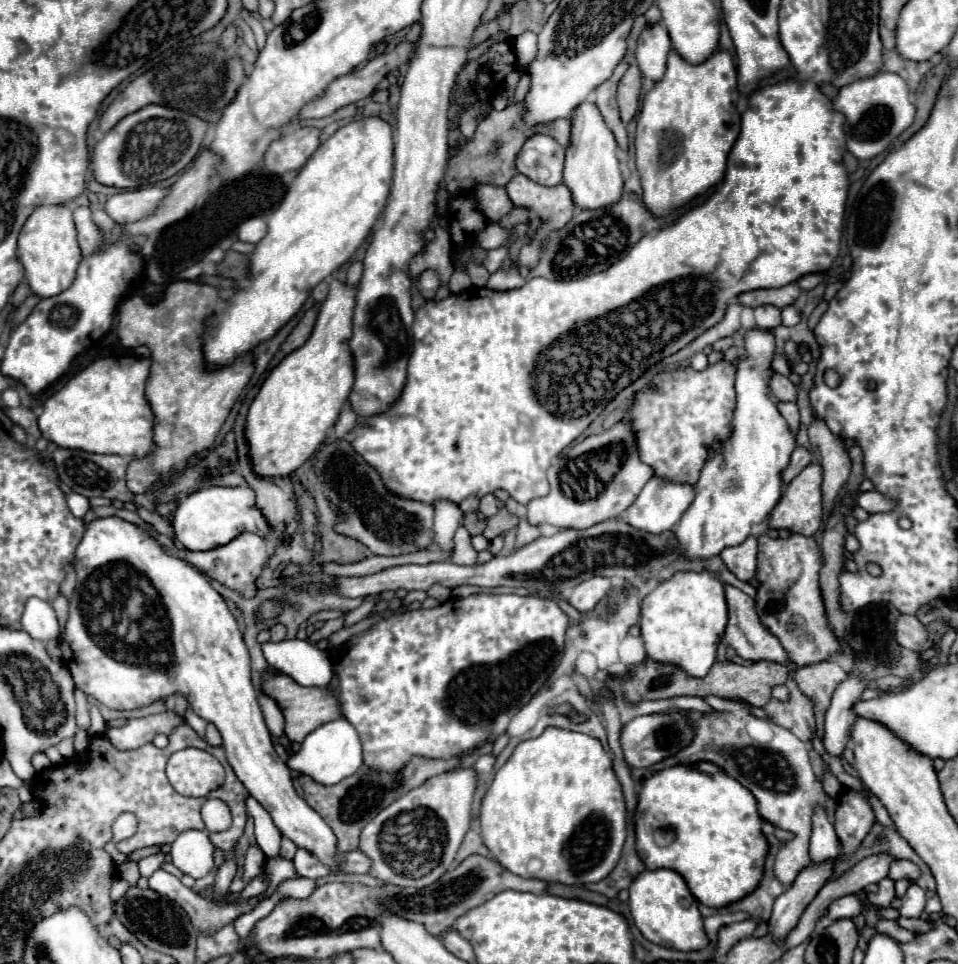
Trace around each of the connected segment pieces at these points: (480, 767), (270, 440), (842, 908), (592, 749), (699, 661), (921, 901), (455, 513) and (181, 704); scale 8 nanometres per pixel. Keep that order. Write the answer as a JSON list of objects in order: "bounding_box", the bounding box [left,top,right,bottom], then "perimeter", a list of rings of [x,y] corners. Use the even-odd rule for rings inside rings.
[{"bounding_box":[476,754,496,774],"perimeter":[[[482,754],[478,760],[476,760],[476,772],[482,774],[482,772],[490,772],[492,766],[496,762],[496,756],[494,754]]]},{"bounding_box":[246,280,356,476],"perimeter":[[[340,280],[330,282],[326,300],[318,310],[314,330],[306,344],[288,354],[266,378],[246,416],[246,440],[250,444],[250,462],[258,476],[288,476],[300,468],[334,428],[342,404],[352,390],[352,352],[348,352],[348,336],[352,336],[352,308],[356,304],[356,286]]]},{"bounding_box":[826,894,864,920],"perimeter":[[[848,894],[848,896],[842,896],[842,898],[838,898],[838,900],[834,900],[834,902],[830,904],[826,918],[830,918],[830,920],[856,918],[862,910],[864,910],[862,900],[860,900],[856,894]]]},{"bounding_box":[480,726,626,884],"perimeter":[[[554,726],[514,748],[486,790],[480,812],[486,848],[504,868],[522,878],[542,878],[560,884],[600,882],[620,860],[626,840],[626,806],[620,780],[612,768],[612,756],[602,748],[598,738]]]},{"bounding_box":[642,572,728,676],"perimeter":[[[676,572],[642,600],[642,638],[646,654],[664,664],[676,664],[690,676],[706,676],[716,662],[716,646],[728,622],[724,584],[716,572]]]},{"bounding_box":[900,882,926,918],"perimeter":[[[912,882],[908,892],[902,896],[900,916],[904,916],[904,918],[920,918],[920,914],[924,910],[924,904],[926,904],[924,890],[916,882]]]},{"bounding_box":[434,500,462,554],"perimeter":[[[434,500],[434,542],[438,544],[440,550],[452,554],[454,550],[454,532],[462,524],[462,510],[458,504],[452,504],[450,500]]]},{"bounding_box":[166,694,188,716],"perimeter":[[[172,694],[172,696],[166,698],[166,706],[182,716],[184,710],[188,708],[188,700],[184,700],[184,696],[180,696],[180,694]]]}]

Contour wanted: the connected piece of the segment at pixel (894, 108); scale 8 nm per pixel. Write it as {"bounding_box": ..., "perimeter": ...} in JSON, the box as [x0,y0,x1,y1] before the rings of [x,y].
{"bounding_box":[834,72,916,160],"perimeter":[[[878,72],[872,78],[856,80],[840,88],[834,100],[834,110],[846,116],[844,132],[848,138],[848,150],[858,160],[868,160],[884,152],[890,146],[890,142],[898,138],[914,122],[916,114],[916,108],[908,96],[906,82],[892,72]]]}

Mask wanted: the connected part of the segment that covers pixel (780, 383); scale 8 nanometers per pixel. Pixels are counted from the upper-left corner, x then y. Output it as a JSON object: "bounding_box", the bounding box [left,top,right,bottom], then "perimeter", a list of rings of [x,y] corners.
{"bounding_box":[770,374,796,402],"perimeter":[[[774,374],[772,382],[770,382],[770,388],[772,388],[774,398],[778,402],[796,402],[796,386],[786,376]]]}

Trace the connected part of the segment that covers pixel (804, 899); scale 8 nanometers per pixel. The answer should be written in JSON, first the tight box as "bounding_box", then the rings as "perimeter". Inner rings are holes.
{"bounding_box":[768,860,834,940],"perimeter":[[[824,860],[820,864],[808,864],[798,872],[790,888],[780,894],[774,902],[772,918],[768,922],[768,932],[782,940],[800,920],[804,908],[814,900],[816,892],[830,880],[834,860]]]}

